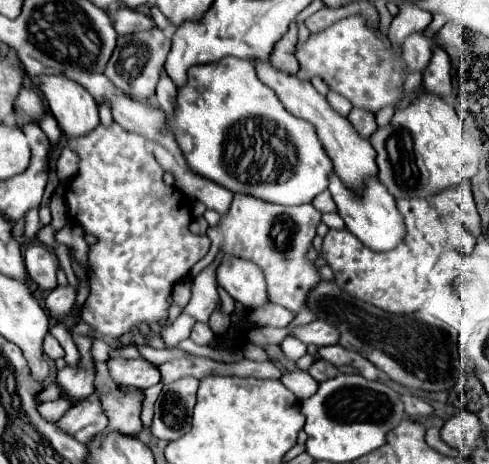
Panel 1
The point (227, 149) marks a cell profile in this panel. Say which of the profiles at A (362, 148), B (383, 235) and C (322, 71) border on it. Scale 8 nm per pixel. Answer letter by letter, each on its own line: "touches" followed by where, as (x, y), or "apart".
A: touches (294, 115)
B: touches (328, 180)
C: apart

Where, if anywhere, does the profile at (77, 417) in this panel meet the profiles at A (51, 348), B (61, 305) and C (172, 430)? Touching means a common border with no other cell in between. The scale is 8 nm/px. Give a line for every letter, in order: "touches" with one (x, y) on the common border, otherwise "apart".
A: apart
B: apart
C: apart

